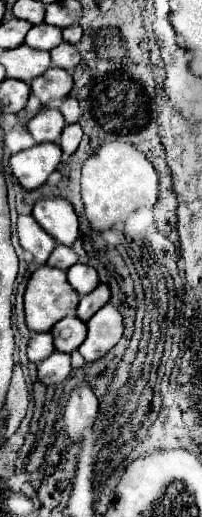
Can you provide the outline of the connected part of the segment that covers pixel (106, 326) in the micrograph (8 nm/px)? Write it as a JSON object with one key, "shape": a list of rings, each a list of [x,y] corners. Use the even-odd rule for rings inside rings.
{"shape":[[[104,306],[104,310],[96,312],[88,322],[88,336],[78,348],[78,352],[86,358],[86,362],[94,362],[102,358],[108,350],[112,350],[122,338],[124,324],[122,314],[116,306]]]}

